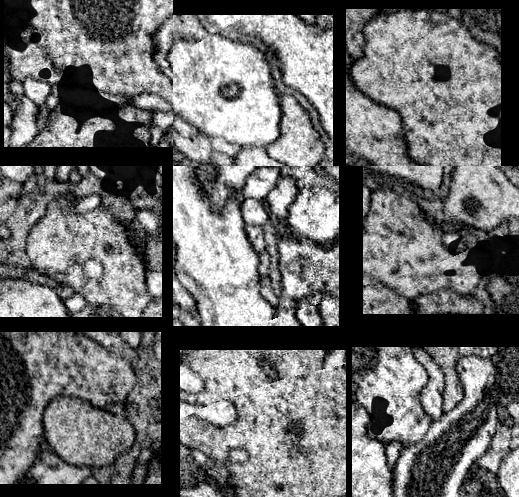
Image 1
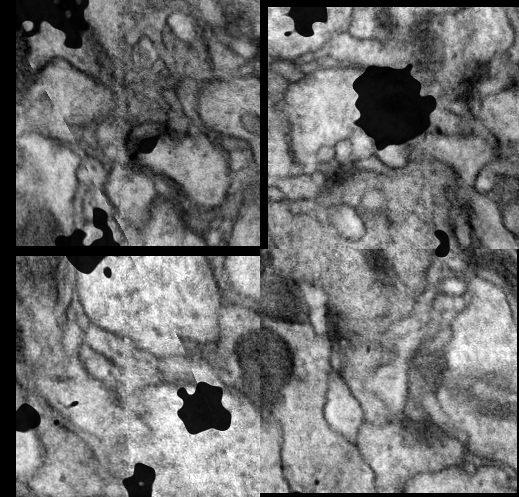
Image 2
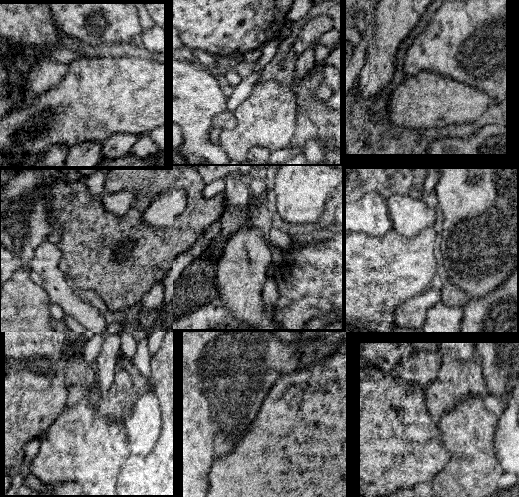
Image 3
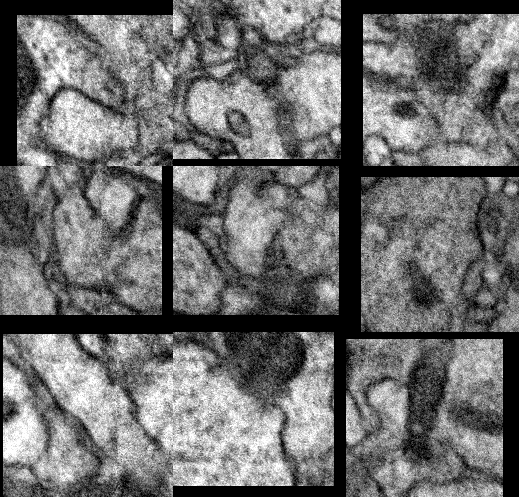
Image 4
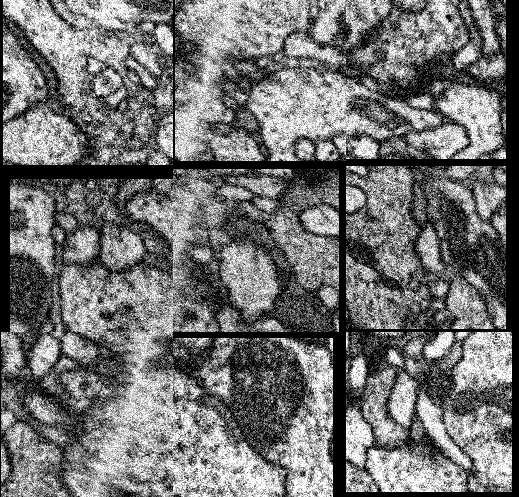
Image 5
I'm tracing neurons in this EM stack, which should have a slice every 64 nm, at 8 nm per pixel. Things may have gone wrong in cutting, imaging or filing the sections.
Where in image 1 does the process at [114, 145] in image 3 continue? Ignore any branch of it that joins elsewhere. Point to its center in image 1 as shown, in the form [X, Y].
[37, 92]

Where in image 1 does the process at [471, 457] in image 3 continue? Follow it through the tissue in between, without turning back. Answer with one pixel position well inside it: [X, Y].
[301, 146]

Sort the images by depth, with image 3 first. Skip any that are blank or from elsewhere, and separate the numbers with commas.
3, 5, 2, 4, 1

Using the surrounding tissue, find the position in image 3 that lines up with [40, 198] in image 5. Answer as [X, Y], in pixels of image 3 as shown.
[432, 146]

